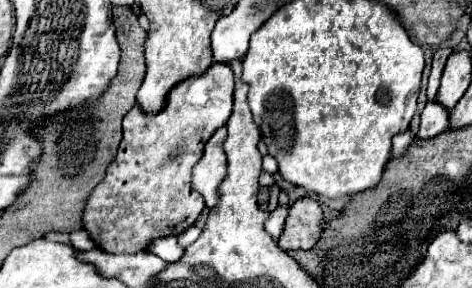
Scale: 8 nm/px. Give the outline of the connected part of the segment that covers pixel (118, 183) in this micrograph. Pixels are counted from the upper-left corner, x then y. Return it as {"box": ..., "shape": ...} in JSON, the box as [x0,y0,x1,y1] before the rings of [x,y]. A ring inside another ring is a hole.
{"box":[83,62,233,254],"shape":[[[215,62],[205,74],[177,84],[165,108],[151,118],[131,108],[123,118],[123,140],[105,180],[85,204],[83,228],[95,246],[115,254],[137,254],[163,236],[183,234],[195,224],[205,202],[191,186],[191,170],[201,160],[205,142],[221,128],[233,108],[233,72]]]}

